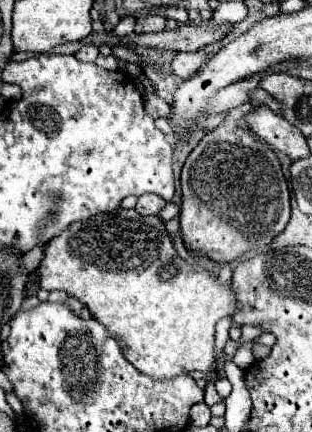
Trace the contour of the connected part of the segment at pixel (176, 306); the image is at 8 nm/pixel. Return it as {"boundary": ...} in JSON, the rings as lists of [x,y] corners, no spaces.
{"boundary":[[[115,209],[111,213],[99,213],[99,215],[93,215],[89,217],[87,221],[79,221],[79,223],[73,223],[67,231],[63,231],[59,237],[51,239],[45,249],[43,249],[43,261],[39,265],[39,285],[41,289],[47,289],[47,291],[65,291],[69,295],[73,295],[77,301],[81,301],[89,313],[93,315],[93,319],[97,319],[107,331],[111,337],[115,337],[117,341],[121,341],[121,351],[125,355],[125,359],[135,367],[139,369],[141,373],[145,373],[147,377],[153,377],[153,379],[173,379],[175,375],[181,375],[183,371],[189,373],[189,371],[201,371],[201,373],[209,373],[211,365],[215,363],[215,353],[213,353],[213,341],[215,341],[215,323],[225,317],[225,315],[233,315],[235,313],[235,295],[231,289],[223,287],[219,283],[217,277],[211,277],[209,271],[205,271],[203,267],[193,267],[189,263],[185,263],[173,243],[171,243],[171,237],[163,225],[163,221],[159,217],[143,217],[139,215],[135,209]]]}

